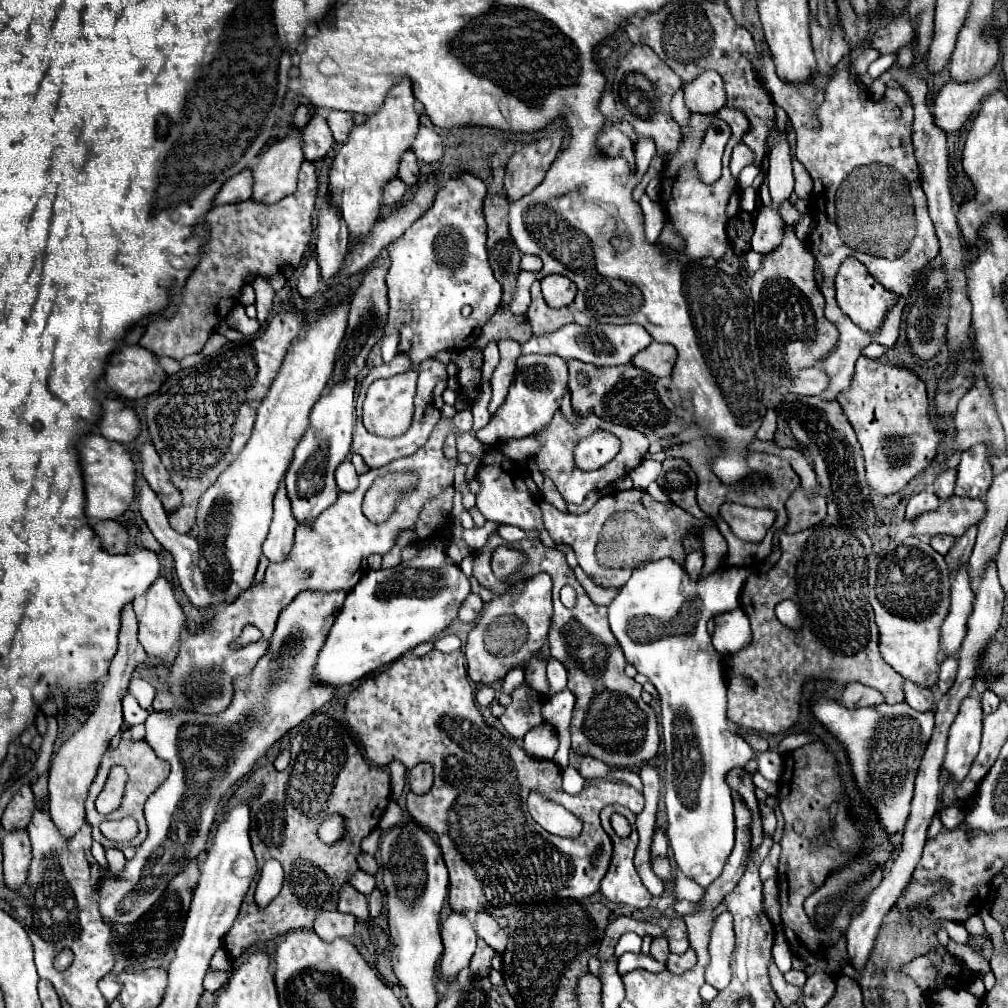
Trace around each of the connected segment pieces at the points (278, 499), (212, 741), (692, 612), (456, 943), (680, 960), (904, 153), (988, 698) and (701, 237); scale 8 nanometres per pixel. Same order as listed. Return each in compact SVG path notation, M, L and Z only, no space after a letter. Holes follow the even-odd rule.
M283 482L275 494L273 508L275 508L273 522L271 522L267 540L263 542L263 554L269 558L271 564L281 562L289 556L291 546L293 546L293 532L297 528L297 522L291 514L291 506L289 506L289 498L285 494Z
M303 590L299 592L293 602L281 610L277 626L269 638L267 652L259 658L257 666L251 670L251 674L237 676L233 680L233 700L227 710L221 714L197 714L197 712L151 712L145 720L147 744L155 750L155 754L171 764L169 778L147 798L147 826L149 834L147 840L137 848L137 854L133 860L127 862L121 876L111 876L109 870L101 870L105 876L99 882L99 910L103 916L111 918L119 924L133 924L137 922L145 912L151 910L151 906L159 900L159 896L165 892L169 880L177 876L189 862L199 858L199 854L205 850L209 830L215 822L217 806L223 800L223 796L229 792L229 788L247 776L255 762L265 756L265 752L291 728L295 728L299 722L303 722L307 716L317 712L325 702L329 702L335 696L335 688L323 686L315 678L315 664L317 654L323 648L327 634L345 602L347 592L345 590L333 590L333 592L321 592L321 590Z
M673 560L647 562L631 574L627 584L609 604L609 626L627 662L633 664L639 674L649 678L661 698L661 726L667 756L665 804L669 818L669 842L679 870L701 888L707 888L715 878L719 878L735 844L733 800L725 776L731 768L743 768L751 758L755 758L751 746L741 736L729 732L729 720L725 714L727 686L721 666L723 656L714 649L711 636L707 634L707 620L739 606L739 594L749 574L753 574L753 570L731 566L718 569L703 580L691 582L683 566Z
M449 914L441 926L441 940L443 954L439 960L439 972L443 978L453 980L465 966L469 966L477 934L465 914Z
M687 950L687 954L669 954L669 960L667 960L667 970L673 972L673 974L683 974L687 972L693 964L697 962L693 950Z
M757 56L757 68L773 102L787 112L795 128L795 160L799 160L813 178L809 214L815 220L815 230L807 236L807 244L823 274L819 288L825 296L825 318L839 330L837 348L821 362L821 368L831 378L829 388L821 396L833 400L841 390L849 388L855 362L867 344L895 346L901 312L915 286L915 278L939 254L939 240L921 188L919 166L913 156L913 104L903 88L887 88L881 100L873 100L867 90L849 84L845 64L841 64L835 76L823 86L809 84L793 88L777 78L771 56ZM821 90L825 92L825 100L813 106L811 100ZM893 108L901 108L901 114L893 116ZM847 258L857 258L873 278L881 278L885 288L899 288L899 302L873 334L853 324L837 306L833 292L835 276Z
M983 692L983 698L981 698L981 702L983 702L983 712L985 714L991 714L991 712L995 712L997 710L997 706L999 706L999 696L995 694L995 692Z
M723 106L717 114L711 114L711 116L691 114L689 128L683 130L685 140L683 140L681 148L677 150L673 162L669 162L665 172L663 172L663 178L661 178L661 204L667 210L667 214L671 216L675 230L685 238L685 242L687 242L685 254L689 254L691 258L701 258L701 256L723 258L723 254L729 248L725 226L739 210L739 186L737 186L735 178L729 172L729 160L731 160L733 148L741 142L741 136L747 130L747 124L749 122L747 122L745 114L741 114L739 110L729 110L727 106ZM717 118L721 118L721 120L725 120L729 124L731 138L729 138L729 142L725 146L725 152L723 152L721 180L715 182L713 186L705 186L695 174L691 176L691 160L697 156L697 150L699 150L699 146L703 142L703 136L707 132L707 128Z

